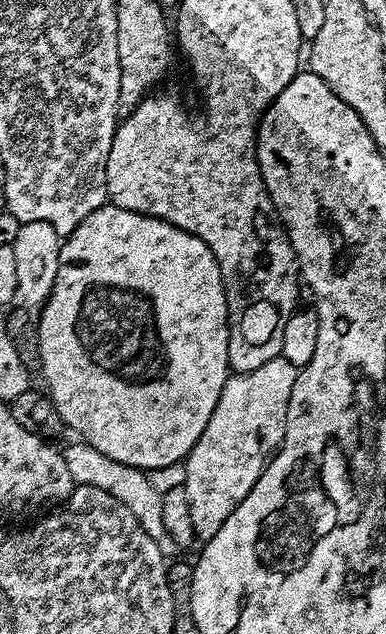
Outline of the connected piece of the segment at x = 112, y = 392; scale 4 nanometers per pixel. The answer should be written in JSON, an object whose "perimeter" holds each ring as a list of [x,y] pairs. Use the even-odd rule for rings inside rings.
{"perimeter":[[[112,204],[100,206],[98,210],[91,212],[87,220],[78,224],[62,241],[55,288],[39,311],[37,331],[41,353],[40,371],[46,376],[47,393],[55,408],[59,408],[59,416],[63,416],[66,427],[72,433],[74,430],[77,433],[74,435],[80,441],[86,442],[91,448],[99,448],[103,456],[111,456],[111,460],[119,460],[119,464],[134,466],[146,472],[166,468],[176,462],[184,463],[191,448],[195,448],[199,436],[203,436],[203,428],[207,428],[207,420],[211,420],[211,412],[215,412],[215,404],[219,404],[219,396],[231,376],[229,305],[225,299],[222,263],[213,255],[211,248],[207,248],[207,244],[199,240],[197,234],[188,234],[186,230],[175,228],[158,218]]]}

